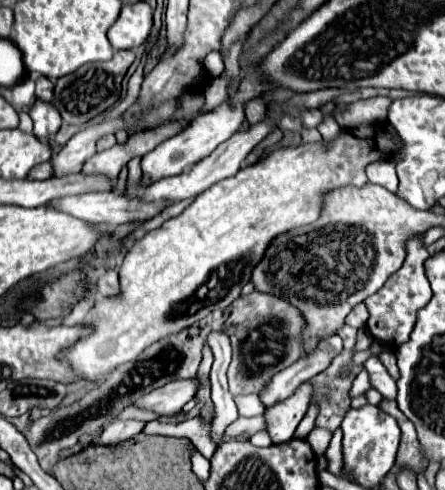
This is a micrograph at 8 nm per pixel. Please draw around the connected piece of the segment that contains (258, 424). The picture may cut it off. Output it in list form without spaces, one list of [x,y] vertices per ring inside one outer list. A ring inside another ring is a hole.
[[[262,415],[252,417],[252,419],[240,417],[238,421],[234,421],[234,425],[230,425],[230,429],[226,429],[226,435],[230,435],[230,437],[234,437],[234,435],[242,435],[242,433],[250,433],[250,435],[254,435],[254,433],[258,433],[258,431],[262,431],[262,429],[266,429],[266,425],[264,425],[264,417],[262,417]]]

